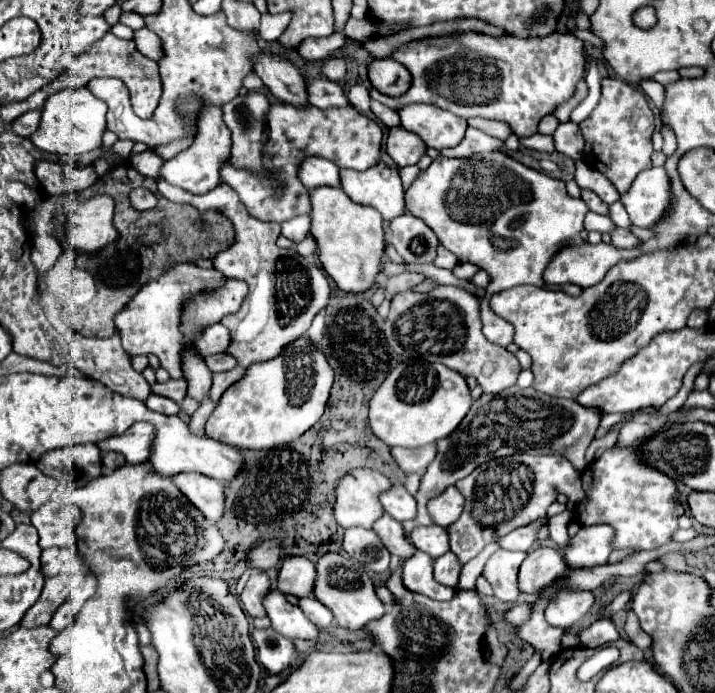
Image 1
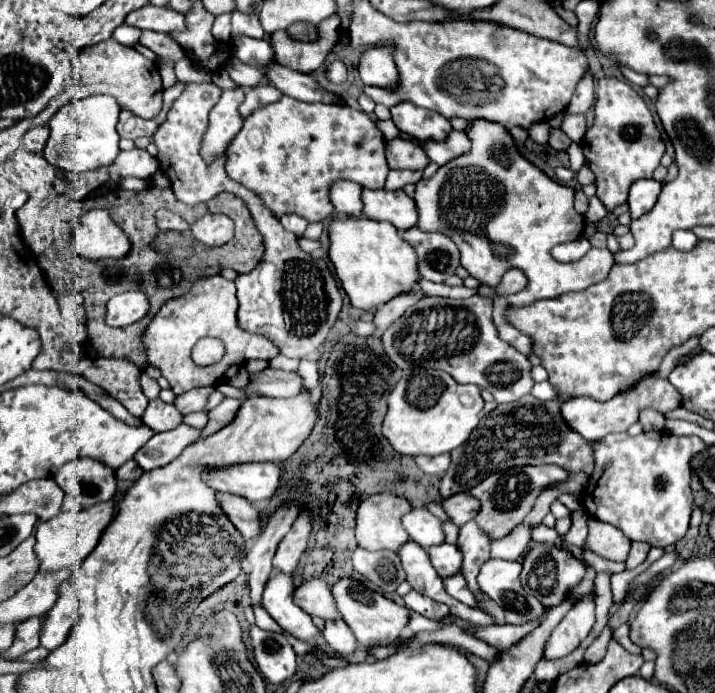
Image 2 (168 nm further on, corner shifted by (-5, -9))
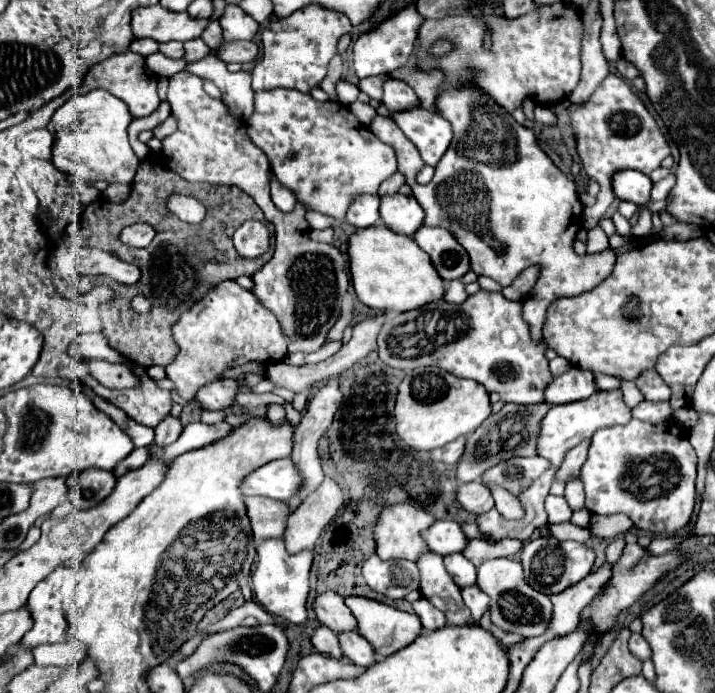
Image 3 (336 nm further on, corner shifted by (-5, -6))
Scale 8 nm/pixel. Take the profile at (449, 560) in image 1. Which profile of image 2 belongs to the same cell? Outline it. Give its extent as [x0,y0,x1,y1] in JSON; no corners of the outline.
[445,575,477,607]

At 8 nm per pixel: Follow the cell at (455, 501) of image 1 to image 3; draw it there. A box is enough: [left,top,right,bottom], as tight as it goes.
[457,482,495,514]

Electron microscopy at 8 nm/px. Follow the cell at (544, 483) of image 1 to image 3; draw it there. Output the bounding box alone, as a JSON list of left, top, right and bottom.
[483,458,551,496]

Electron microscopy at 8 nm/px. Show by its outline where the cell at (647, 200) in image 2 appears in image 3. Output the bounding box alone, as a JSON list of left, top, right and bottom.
[613,170,653,206]

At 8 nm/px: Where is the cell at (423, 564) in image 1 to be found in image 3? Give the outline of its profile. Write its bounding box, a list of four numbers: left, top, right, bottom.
[413,598,447,630]

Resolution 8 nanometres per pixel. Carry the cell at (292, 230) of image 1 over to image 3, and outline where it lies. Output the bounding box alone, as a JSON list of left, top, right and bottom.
[269,174,295,214]

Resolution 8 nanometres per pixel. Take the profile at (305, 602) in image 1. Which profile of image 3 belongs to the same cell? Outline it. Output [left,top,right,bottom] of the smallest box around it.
[337,632,373,668]

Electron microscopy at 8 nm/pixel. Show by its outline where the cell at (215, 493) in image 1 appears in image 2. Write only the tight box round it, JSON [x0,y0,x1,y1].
[217,493,263,541]

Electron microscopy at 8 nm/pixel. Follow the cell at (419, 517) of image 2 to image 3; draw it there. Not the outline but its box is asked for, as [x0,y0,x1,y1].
[423,520,467,556]

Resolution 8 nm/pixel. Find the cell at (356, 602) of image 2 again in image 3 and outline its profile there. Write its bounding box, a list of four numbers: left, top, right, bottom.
[345,596,421,656]

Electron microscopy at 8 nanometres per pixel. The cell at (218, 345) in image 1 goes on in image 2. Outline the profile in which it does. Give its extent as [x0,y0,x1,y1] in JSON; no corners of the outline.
[143,275,279,395]

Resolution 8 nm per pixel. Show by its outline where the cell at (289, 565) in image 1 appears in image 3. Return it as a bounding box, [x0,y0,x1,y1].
[313,590,357,632]

